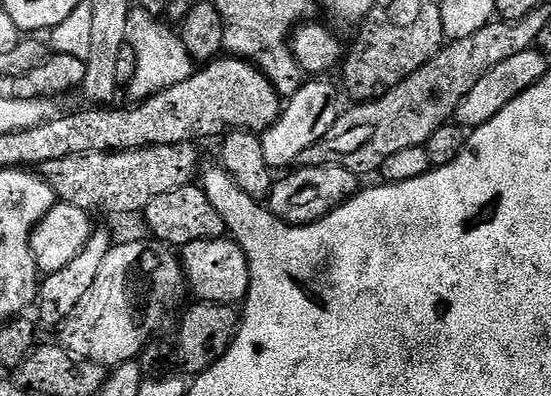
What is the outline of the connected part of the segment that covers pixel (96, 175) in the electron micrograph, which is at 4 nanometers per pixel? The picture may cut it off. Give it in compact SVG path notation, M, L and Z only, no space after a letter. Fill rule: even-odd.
M155 144L149 148L129 148L126 152L88 152L87 154L71 154L62 160L52 160L43 165L43 175L57 190L58 197L64 203L74 204L86 210L106 208L109 212L144 213L145 207L159 198L159 194L167 194L171 190L179 190L184 184L194 183L193 175L197 172L197 163L201 156L197 153L198 145L188 144Z

